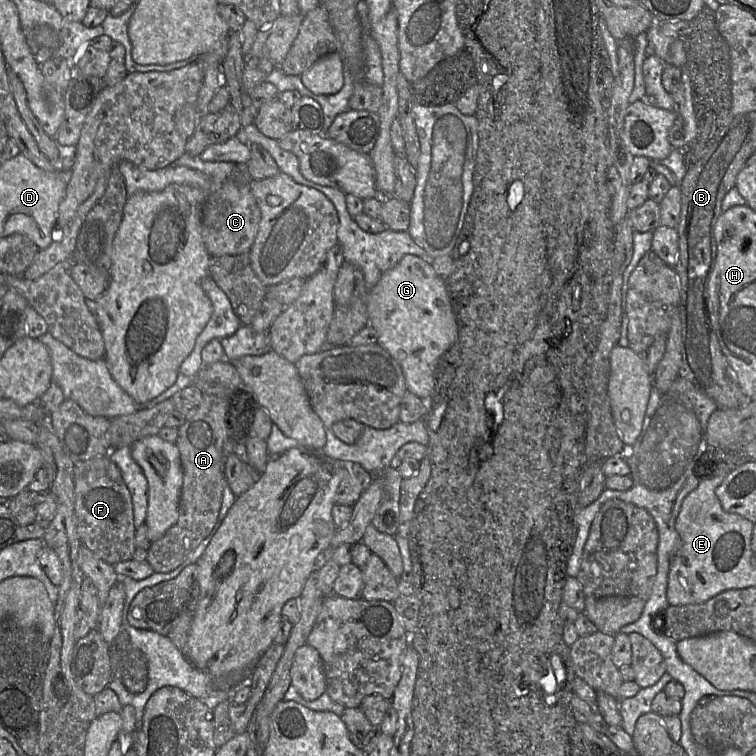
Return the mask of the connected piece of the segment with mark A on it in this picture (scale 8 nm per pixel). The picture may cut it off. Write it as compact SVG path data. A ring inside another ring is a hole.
M203 394L202 401L197 407L196 414L178 428L175 442L183 470L183 484L179 503L179 518L162 538L152 542L147 550L146 561L156 573L168 573L184 562L189 553L194 550L211 532L217 521L221 507L223 491L228 486L224 473L224 445L229 439L227 423L227 399L210 394Z

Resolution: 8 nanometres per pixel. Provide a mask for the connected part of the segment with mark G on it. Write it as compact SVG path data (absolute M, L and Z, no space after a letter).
M407 254L368 292L367 312L368 325L376 331L377 343L402 368L407 390L423 400L429 400L435 389L435 364L458 337L458 325L446 281L435 273L429 262Z

